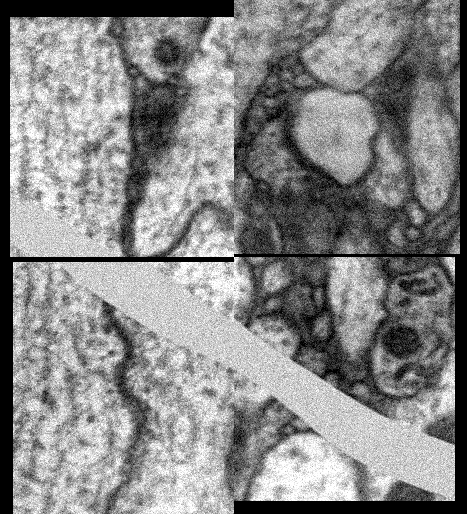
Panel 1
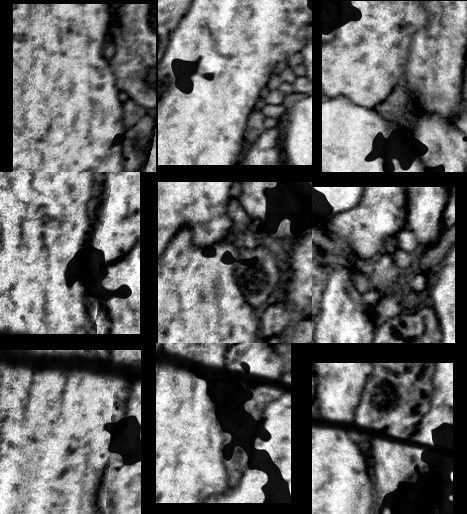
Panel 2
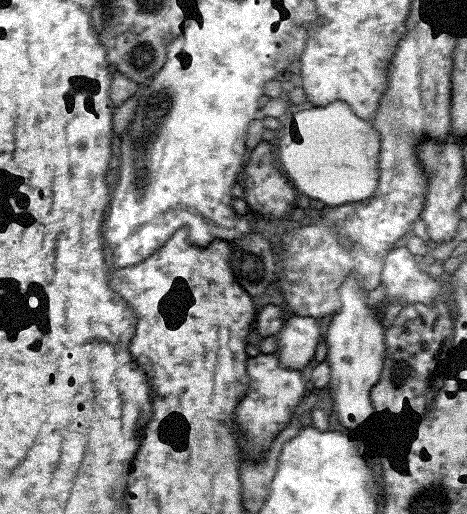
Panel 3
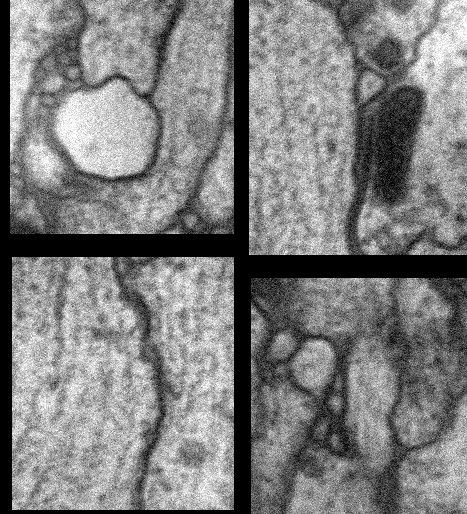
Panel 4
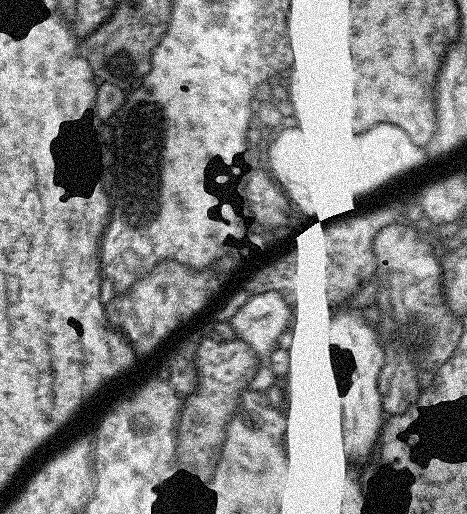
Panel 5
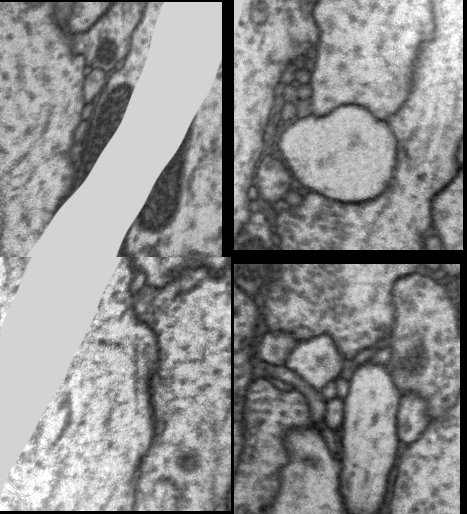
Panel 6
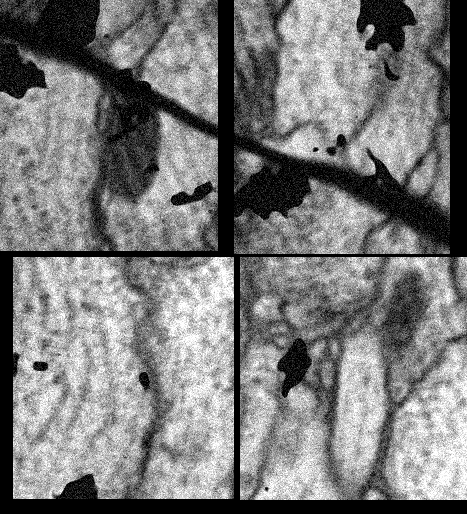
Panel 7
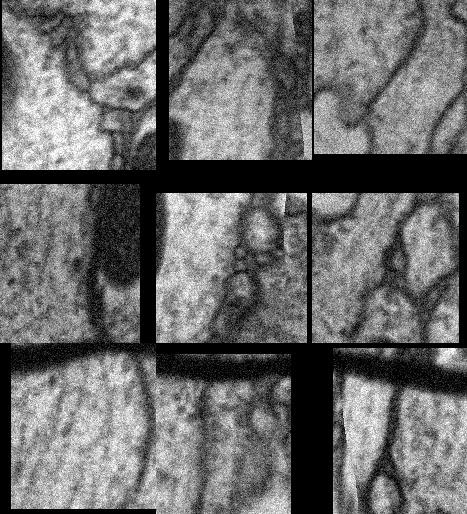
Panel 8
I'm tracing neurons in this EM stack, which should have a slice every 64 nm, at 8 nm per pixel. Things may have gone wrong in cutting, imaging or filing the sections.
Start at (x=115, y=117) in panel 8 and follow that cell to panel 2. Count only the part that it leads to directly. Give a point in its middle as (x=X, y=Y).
(x=132, y=114)

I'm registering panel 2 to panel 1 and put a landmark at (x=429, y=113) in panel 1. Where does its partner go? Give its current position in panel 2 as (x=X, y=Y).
(x=437, y=128)

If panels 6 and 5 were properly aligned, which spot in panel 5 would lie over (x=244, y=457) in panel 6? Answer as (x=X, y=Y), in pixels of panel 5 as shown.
(x=191, y=412)

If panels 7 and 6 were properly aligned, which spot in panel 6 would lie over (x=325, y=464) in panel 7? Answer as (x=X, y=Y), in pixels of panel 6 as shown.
(x=331, y=506)

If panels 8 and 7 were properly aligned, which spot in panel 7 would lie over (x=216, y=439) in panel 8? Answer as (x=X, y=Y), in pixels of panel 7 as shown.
(x=246, y=412)

